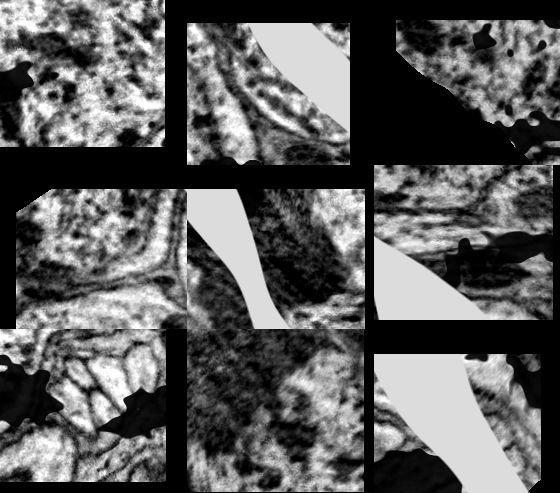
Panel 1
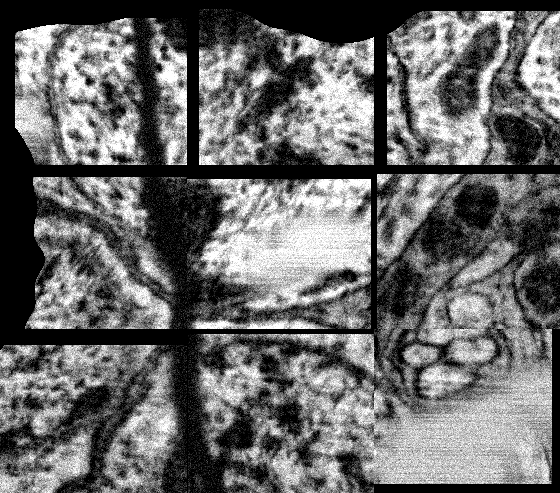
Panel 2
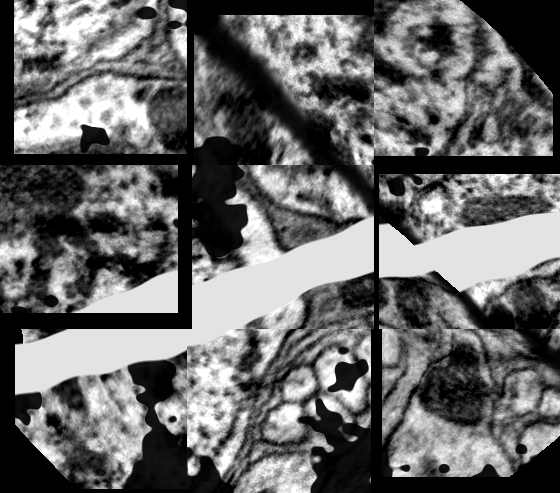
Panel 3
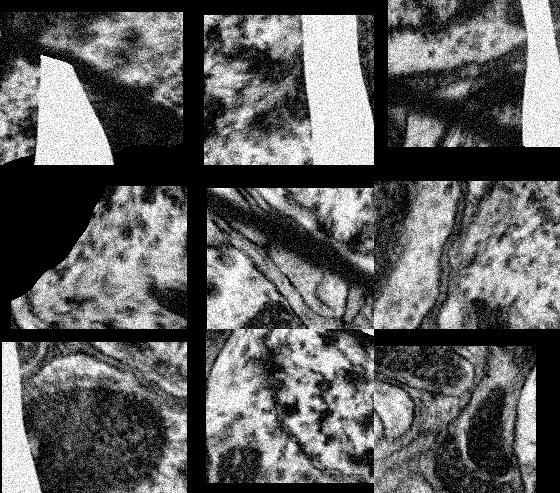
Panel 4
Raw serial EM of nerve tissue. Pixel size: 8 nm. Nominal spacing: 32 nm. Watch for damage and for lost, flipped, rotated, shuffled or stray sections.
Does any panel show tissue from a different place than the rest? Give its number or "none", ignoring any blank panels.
none

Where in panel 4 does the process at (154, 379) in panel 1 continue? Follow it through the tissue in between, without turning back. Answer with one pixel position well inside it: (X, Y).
(333, 289)

